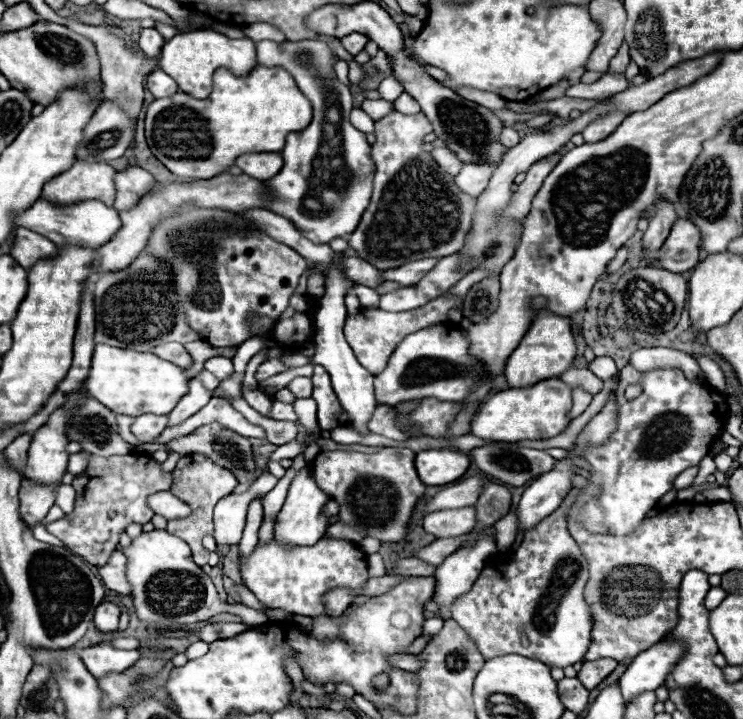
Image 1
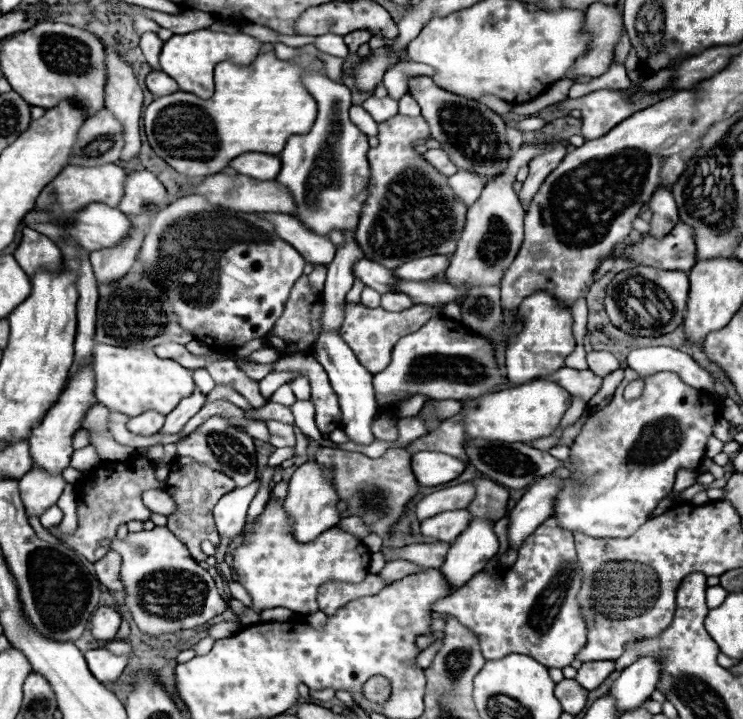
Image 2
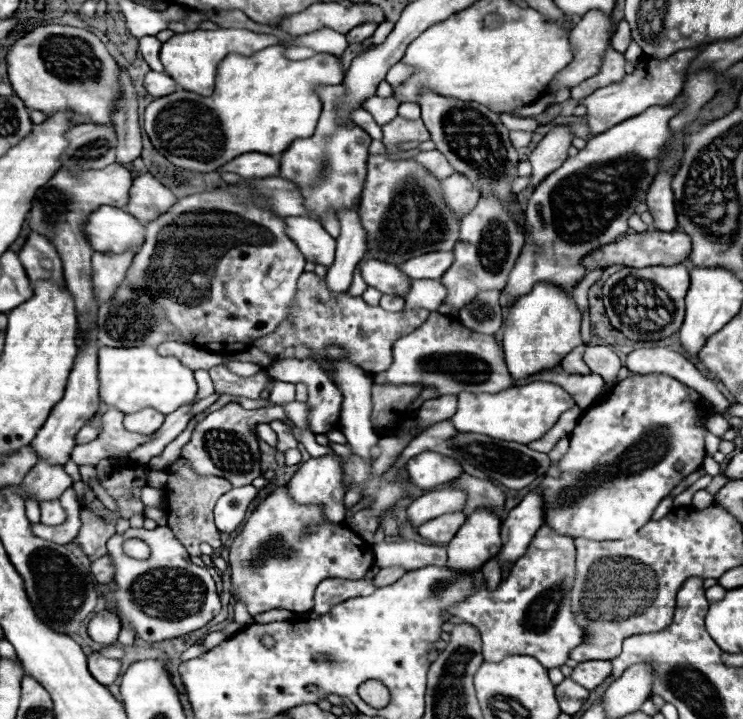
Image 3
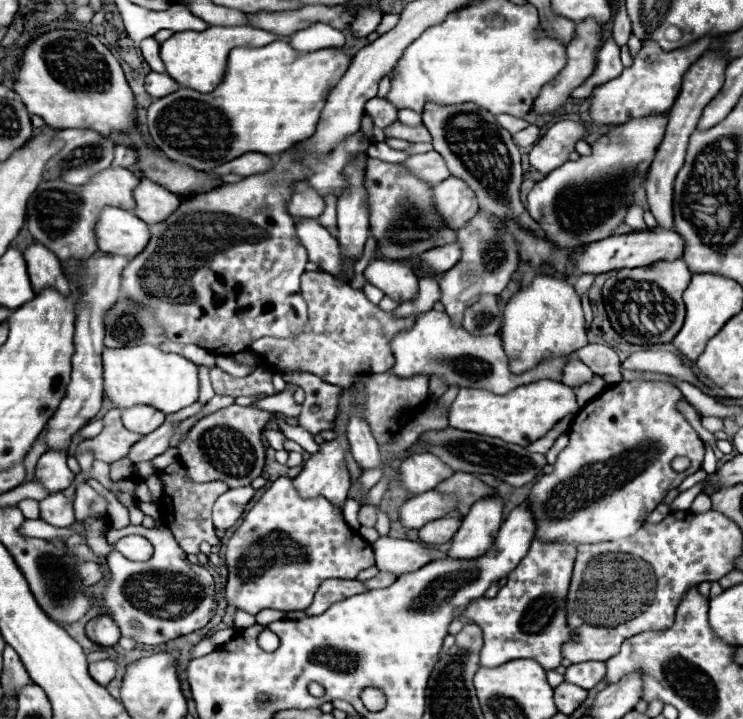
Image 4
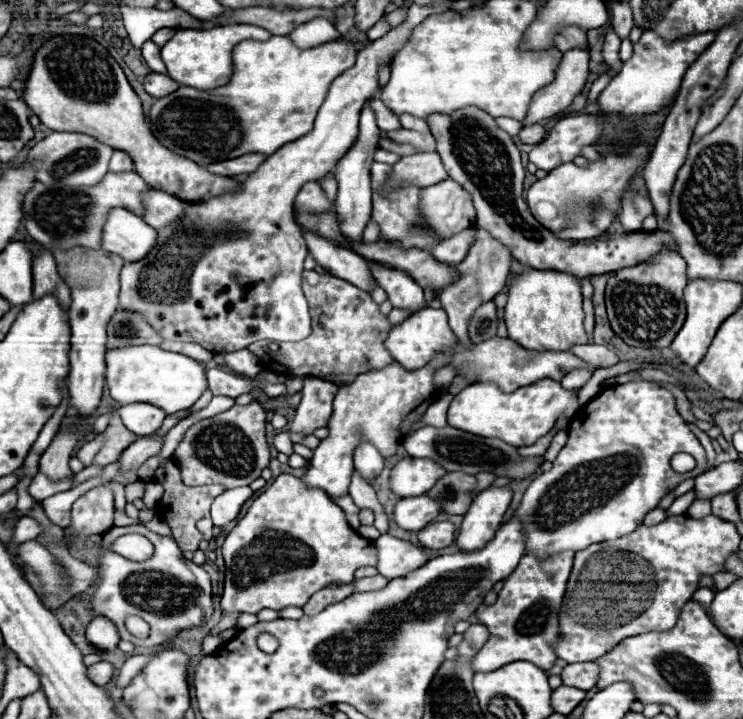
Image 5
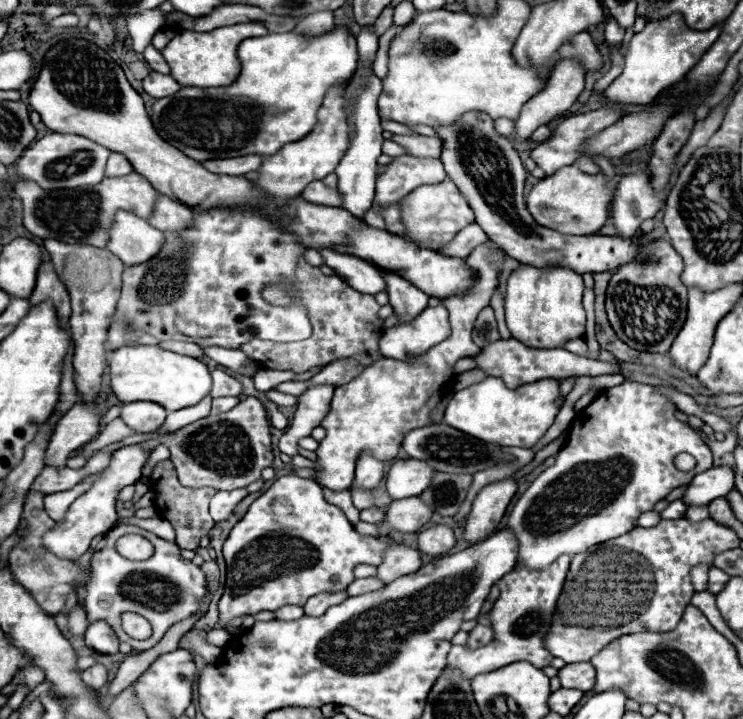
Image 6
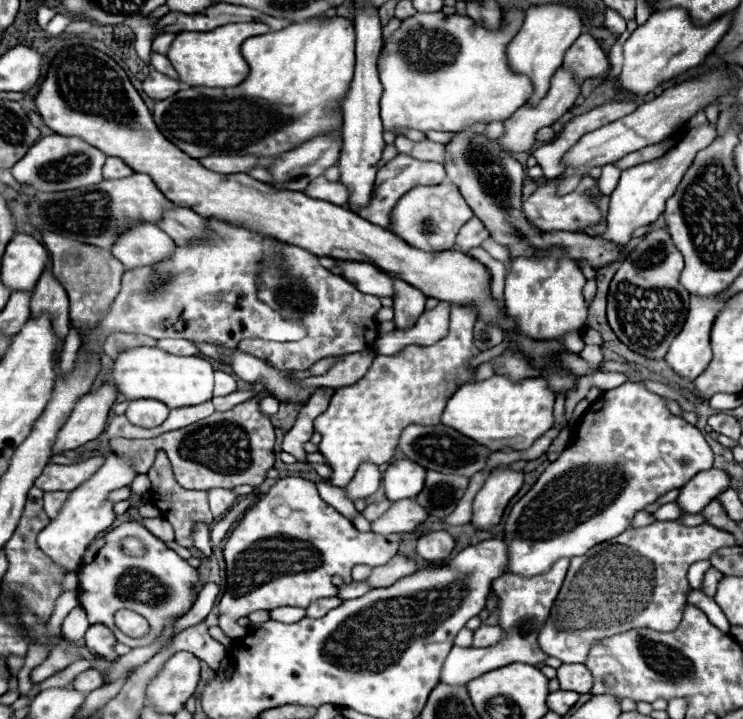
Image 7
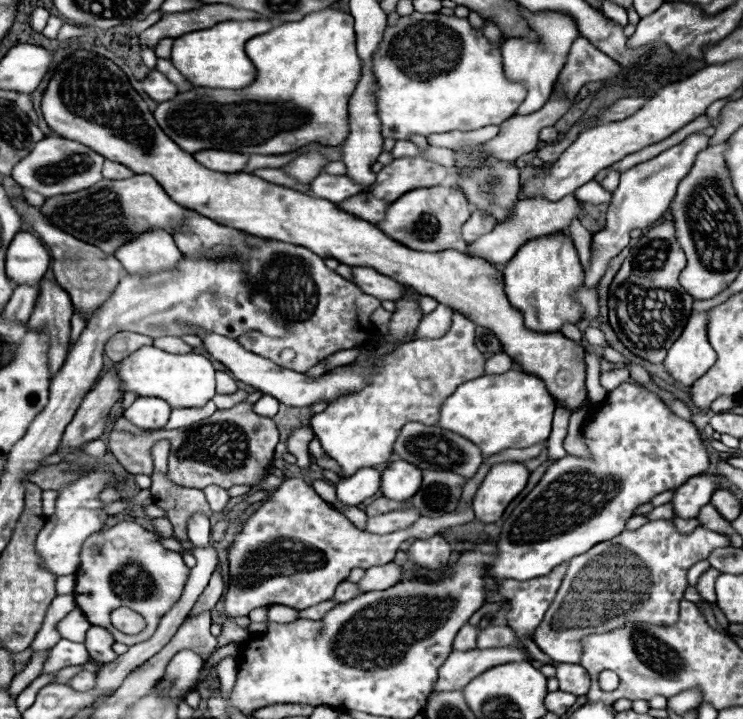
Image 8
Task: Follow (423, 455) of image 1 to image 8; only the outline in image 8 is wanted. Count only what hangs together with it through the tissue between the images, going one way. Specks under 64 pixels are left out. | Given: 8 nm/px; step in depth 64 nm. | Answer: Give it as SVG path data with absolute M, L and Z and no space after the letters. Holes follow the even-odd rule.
M398 460L398 462L390 462L388 468L382 472L382 494L384 498L396 500L396 502L406 502L410 500L418 488L420 488L420 480L422 480L422 470Z

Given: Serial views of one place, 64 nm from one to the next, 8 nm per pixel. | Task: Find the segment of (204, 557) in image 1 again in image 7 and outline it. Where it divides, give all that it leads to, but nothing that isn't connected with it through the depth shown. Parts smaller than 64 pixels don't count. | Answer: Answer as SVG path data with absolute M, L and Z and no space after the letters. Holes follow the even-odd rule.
M162 450L156 454L156 462L150 468L148 478L152 482L152 488L150 488L150 500L152 500L152 504L156 504L156 508L162 510L162 516L174 526L174 530L176 530L176 542L180 546L184 546L184 548L192 548L194 546L192 528L198 522L206 522L206 524L214 522L212 520L212 512L208 508L208 490L186 490L186 488L182 488L176 482L172 466L170 466L170 460L166 458L166 454Z

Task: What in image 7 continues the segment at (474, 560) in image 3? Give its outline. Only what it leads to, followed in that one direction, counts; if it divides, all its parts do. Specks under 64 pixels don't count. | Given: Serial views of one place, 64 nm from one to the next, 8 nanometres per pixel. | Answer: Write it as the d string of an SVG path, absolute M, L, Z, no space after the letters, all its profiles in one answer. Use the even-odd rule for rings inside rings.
M510 470L494 472L474 498L474 510L472 510L472 522L470 522L472 528L488 530L496 526L508 502L520 490L522 480L524 480L522 472L510 472Z

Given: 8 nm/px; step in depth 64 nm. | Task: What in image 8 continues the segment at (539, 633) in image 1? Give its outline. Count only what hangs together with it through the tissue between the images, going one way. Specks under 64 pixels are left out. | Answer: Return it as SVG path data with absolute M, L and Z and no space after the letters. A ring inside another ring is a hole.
M560 564L550 574L540 576L540 578L534 578L534 580L526 580L526 582L516 582L516 580L496 582L498 594L508 602L508 614L506 614L508 626L516 632L516 638L518 640L532 638L532 632L538 628L540 620L544 618L546 610L550 608L550 604L552 604L552 600L554 600L554 596L556 596L560 584L562 584L562 578L566 574L566 568L568 568L568 564ZM508 646L508 648L474 648L468 652L452 650L446 662L440 666L438 682L434 692L446 690L462 690L472 678L486 672L486 668L494 668L496 664L508 662L530 662L528 650L524 646Z

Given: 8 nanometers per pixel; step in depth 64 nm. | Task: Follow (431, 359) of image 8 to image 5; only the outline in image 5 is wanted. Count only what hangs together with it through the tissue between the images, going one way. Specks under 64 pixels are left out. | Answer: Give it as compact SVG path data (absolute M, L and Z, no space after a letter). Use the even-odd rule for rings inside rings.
M474 222L474 228L476 228L476 236L478 238L468 248L468 256L456 266L458 278L452 284L448 284L448 288L444 288L438 294L438 300L442 302L442 308L450 316L450 326L452 326L454 334L464 344L470 344L470 338L468 338L468 320L472 318L474 310L482 302L488 302L498 292L502 292L502 288L508 282L510 266L512 266L512 260L514 260L512 252L508 252L508 248L504 244L500 244L496 238L488 236L488 232L484 232L484 228L478 226L478 222ZM448 352L436 354L424 368L412 372L406 372L404 368L400 368L400 364L394 362L380 370L364 372L350 386L342 386L334 398L334 412L328 422L330 436L320 440L318 448L314 450L314 456L308 462L306 474L300 480L304 480L308 488L324 490L330 498L346 496L354 468L352 454L360 442L360 436L372 442L384 458L396 454L402 436L410 430L410 426L416 420L420 420L424 410L436 400L438 394L434 390L432 376L446 362Z

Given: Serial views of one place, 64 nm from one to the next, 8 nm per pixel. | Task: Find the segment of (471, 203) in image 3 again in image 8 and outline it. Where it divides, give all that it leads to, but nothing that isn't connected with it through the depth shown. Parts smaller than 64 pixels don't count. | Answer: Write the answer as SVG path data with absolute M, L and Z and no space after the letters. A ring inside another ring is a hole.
M432 186L432 188L416 188L408 194L400 196L388 210L386 218L376 224L390 238L400 240L400 244L408 248L416 248L422 252L442 252L442 250L460 250L466 252L466 244L460 238L462 224L470 218L470 204L462 190L448 186Z

